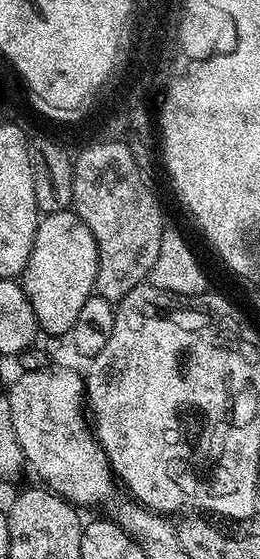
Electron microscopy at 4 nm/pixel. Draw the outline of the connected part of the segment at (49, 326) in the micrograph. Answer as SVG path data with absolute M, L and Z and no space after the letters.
M73 209L52 212L39 221L32 252L20 281L28 296L28 304L32 304L32 312L36 312L38 329L43 335L69 335L76 324L76 316L80 316L80 308L84 308L84 300L95 293L97 264L96 239Z

